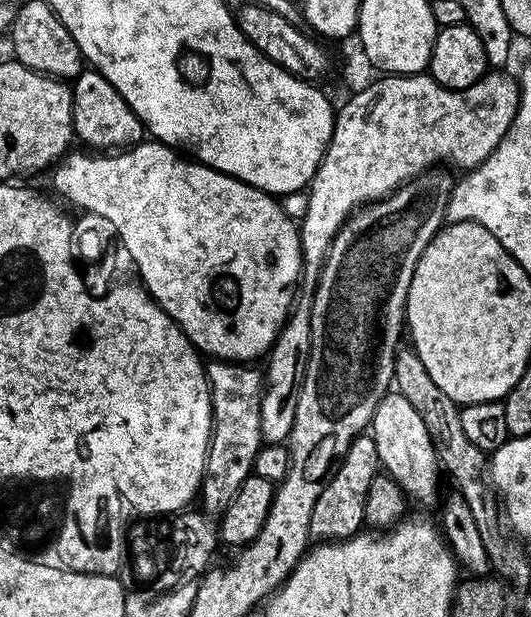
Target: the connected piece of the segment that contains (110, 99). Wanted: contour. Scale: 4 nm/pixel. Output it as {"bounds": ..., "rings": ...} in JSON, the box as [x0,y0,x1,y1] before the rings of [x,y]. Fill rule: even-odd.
{"bounds":[72,70,143,154],"rings":[[[83,70],[73,81],[72,91],[74,135],[79,145],[102,154],[110,154],[115,150],[125,150],[143,143],[142,120],[132,110],[132,106],[128,106],[128,102],[120,98],[116,86],[112,86],[112,82],[108,82],[106,76],[93,70]]]}

